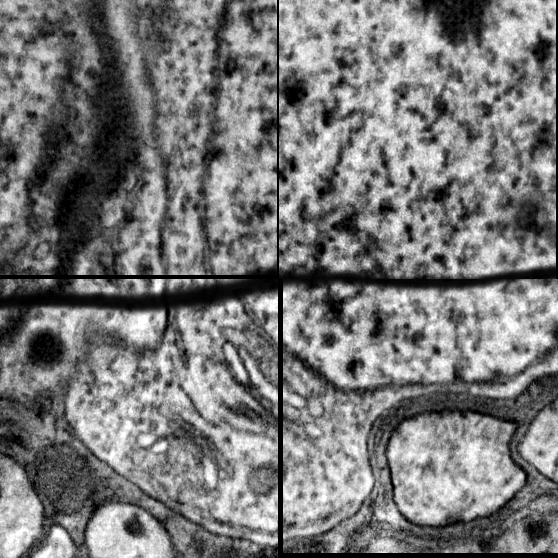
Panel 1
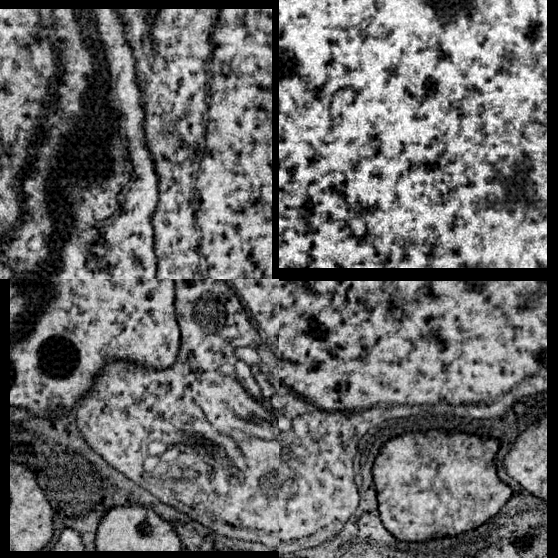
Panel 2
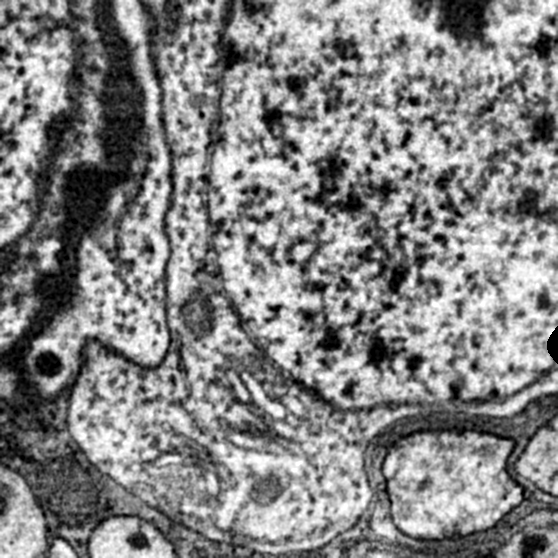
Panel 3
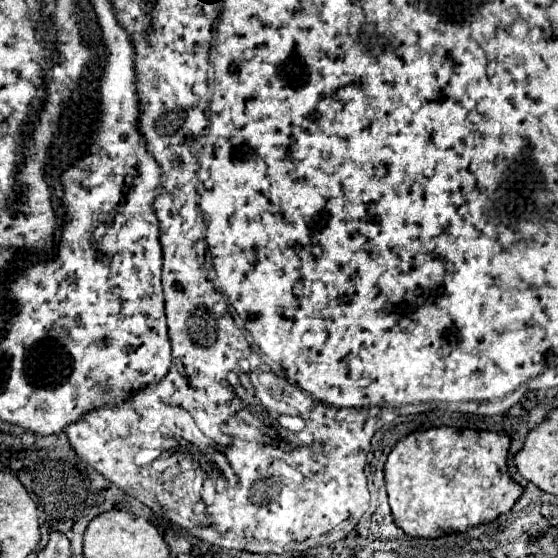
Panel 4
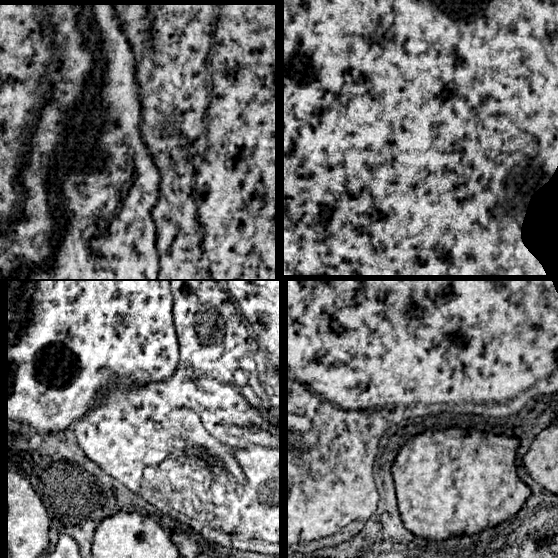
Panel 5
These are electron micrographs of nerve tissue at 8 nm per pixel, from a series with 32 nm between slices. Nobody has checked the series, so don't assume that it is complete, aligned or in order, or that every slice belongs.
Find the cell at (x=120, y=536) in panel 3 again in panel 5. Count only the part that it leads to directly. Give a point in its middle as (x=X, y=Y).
(x=129, y=550)

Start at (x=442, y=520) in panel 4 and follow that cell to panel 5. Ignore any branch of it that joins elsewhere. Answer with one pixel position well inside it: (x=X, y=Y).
(x=448, y=483)

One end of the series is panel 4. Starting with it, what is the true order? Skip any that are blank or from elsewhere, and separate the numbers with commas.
4, 5, 2, 1, 3

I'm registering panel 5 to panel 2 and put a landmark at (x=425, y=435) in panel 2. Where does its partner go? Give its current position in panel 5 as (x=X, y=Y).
(x=445, y=434)

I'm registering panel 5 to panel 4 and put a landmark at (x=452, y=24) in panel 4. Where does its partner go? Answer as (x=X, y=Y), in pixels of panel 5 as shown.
(x=457, y=19)

